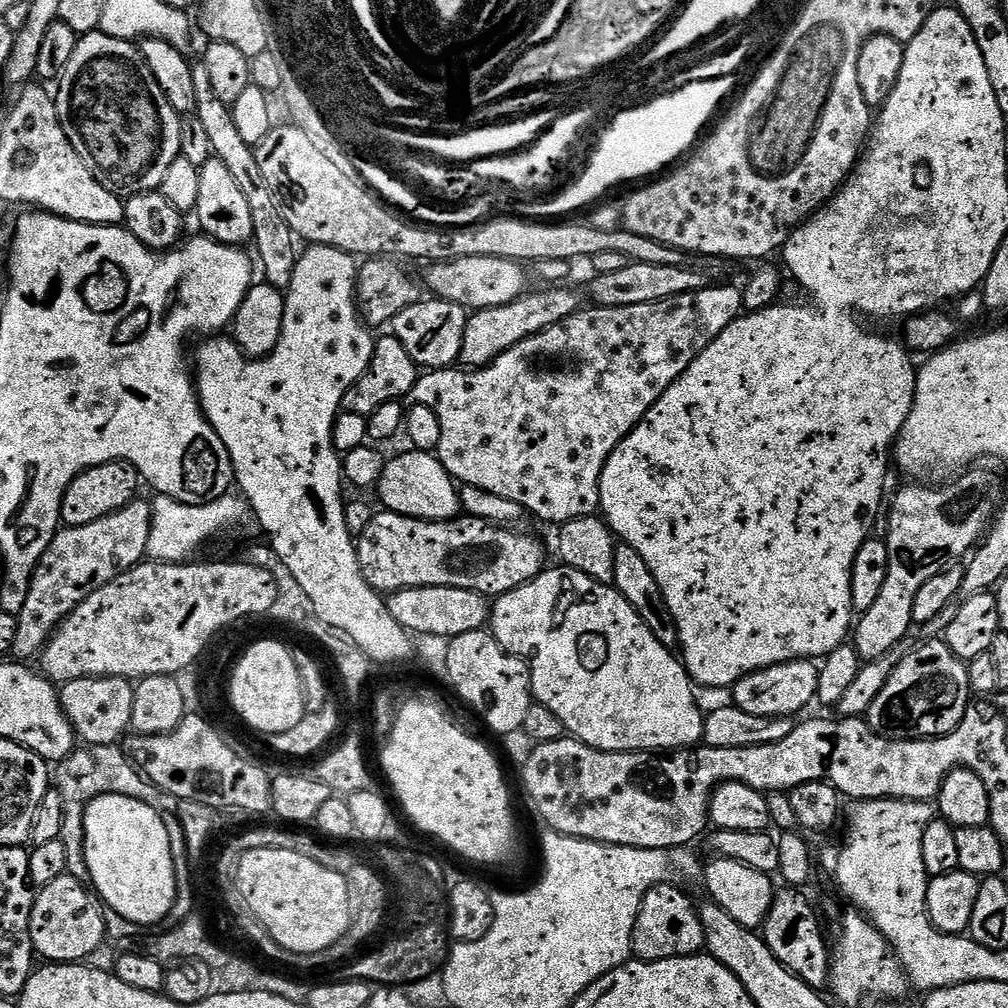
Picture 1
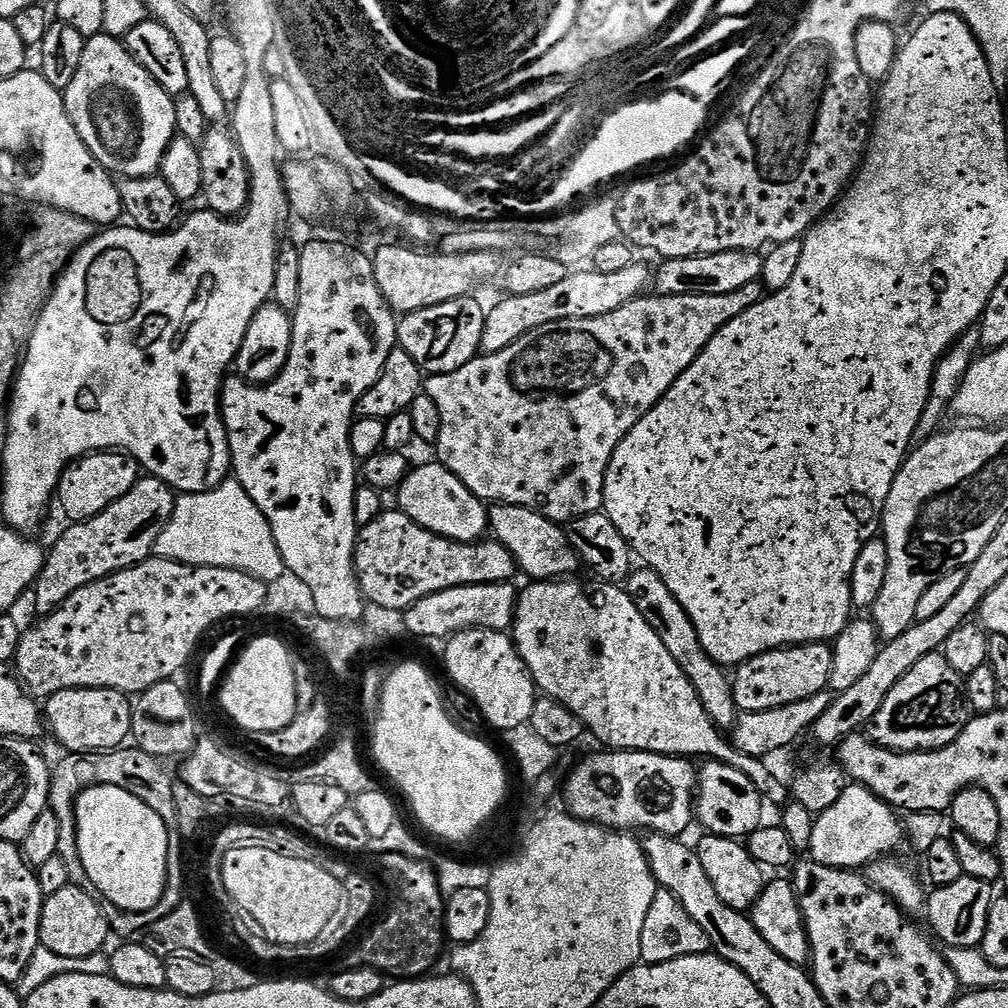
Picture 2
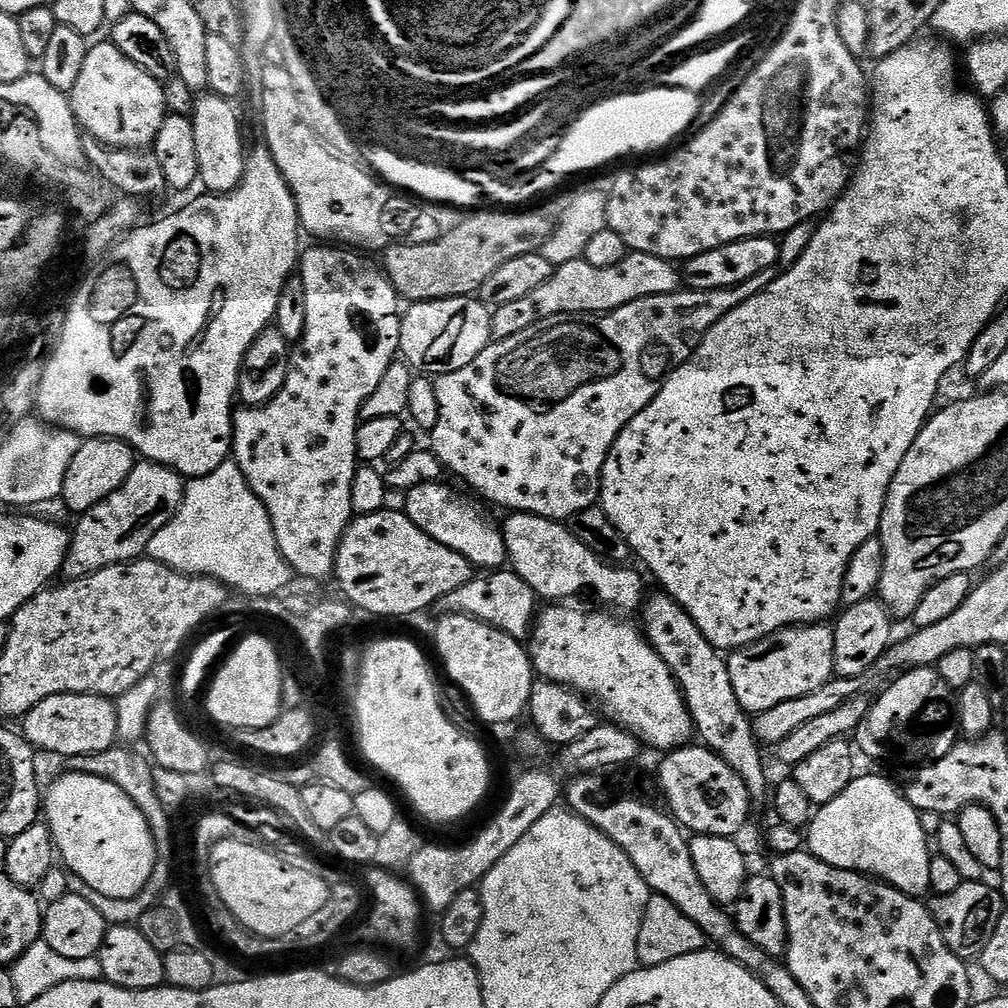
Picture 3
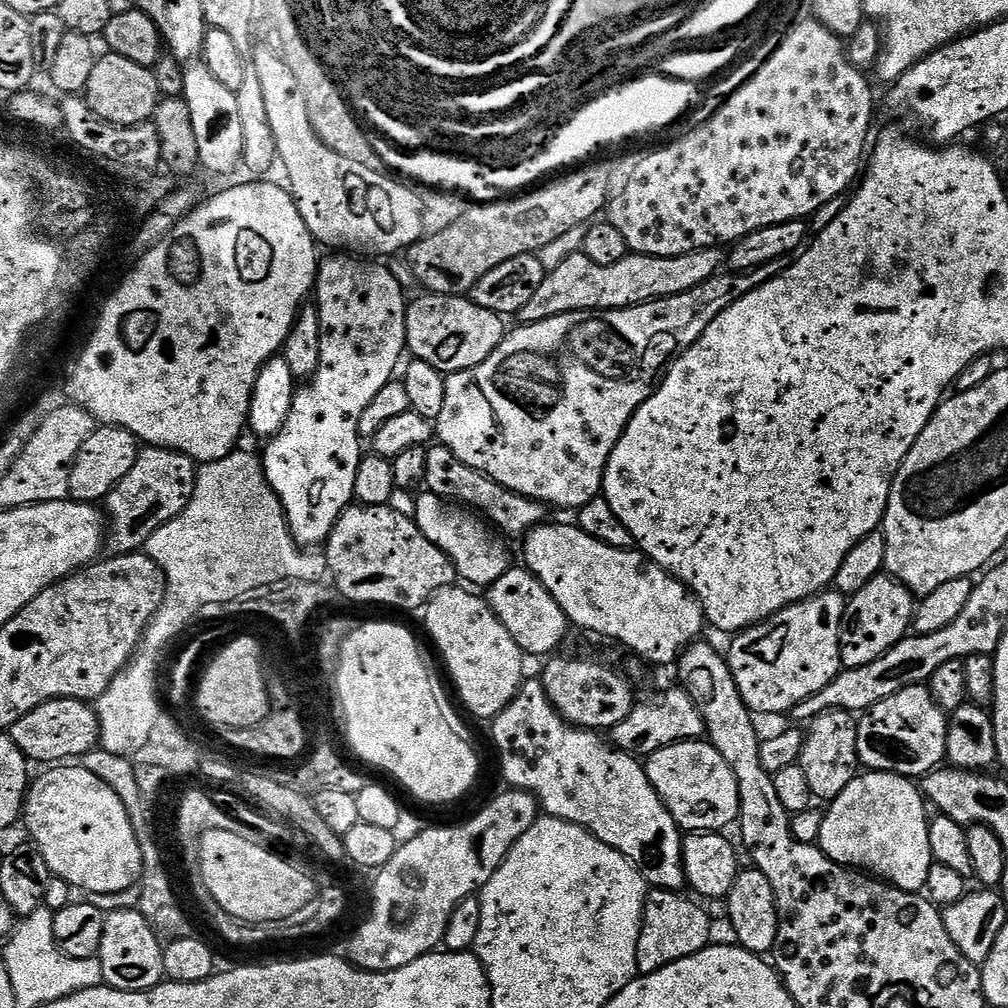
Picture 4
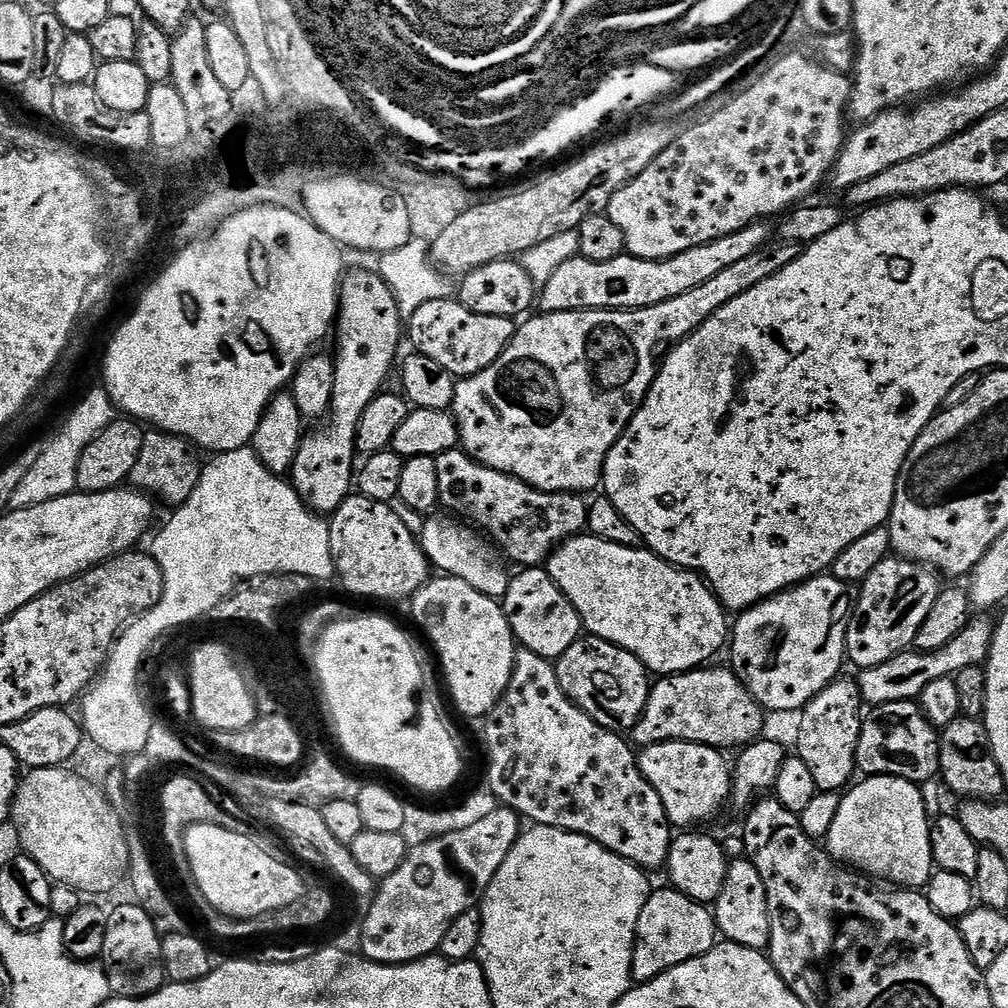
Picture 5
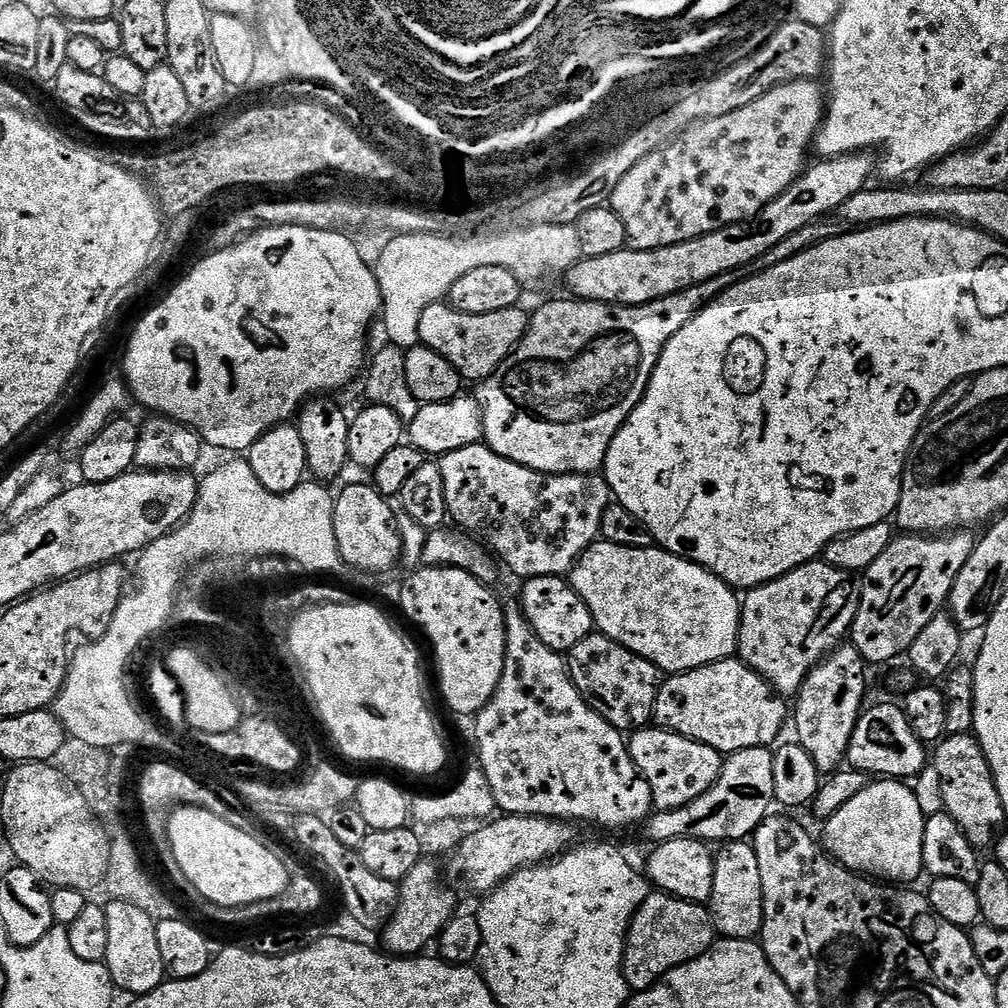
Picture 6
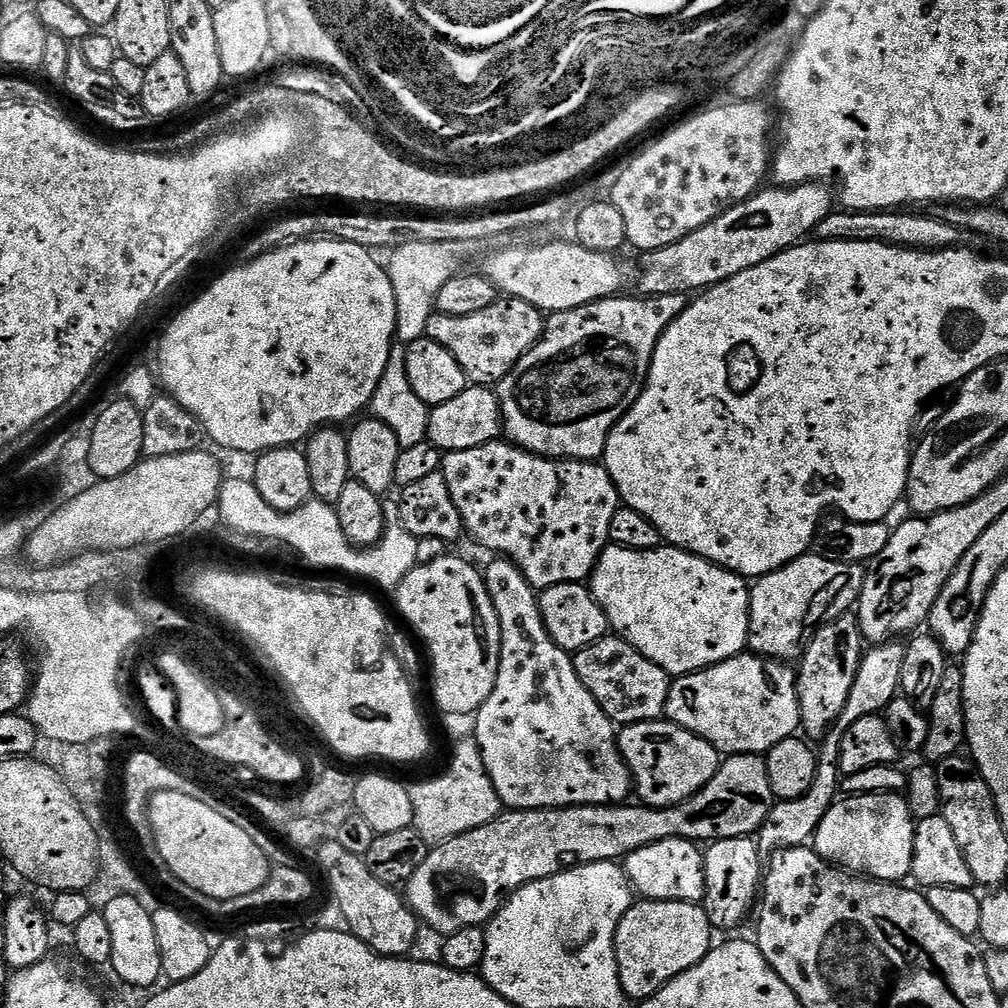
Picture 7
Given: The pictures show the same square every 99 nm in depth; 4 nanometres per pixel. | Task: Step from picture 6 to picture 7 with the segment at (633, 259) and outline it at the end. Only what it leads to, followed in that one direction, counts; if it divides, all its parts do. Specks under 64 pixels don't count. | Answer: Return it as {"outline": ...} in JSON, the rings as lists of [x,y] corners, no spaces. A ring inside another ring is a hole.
{"outline":[[[827,183],[765,187],[746,202],[735,204],[733,208],[726,210],[706,226],[702,226],[702,230],[694,230],[694,234],[686,234],[686,238],[665,248],[643,253],[639,291],[646,296],[661,296],[662,294],[696,294],[701,290],[713,288],[715,284],[721,284],[726,278],[734,278],[734,274],[742,274],[742,270],[750,270],[750,266],[758,266],[787,248],[795,248],[805,238],[811,237],[815,233],[818,222],[822,222],[822,218],[829,216],[832,211],[834,211],[834,192]]]}

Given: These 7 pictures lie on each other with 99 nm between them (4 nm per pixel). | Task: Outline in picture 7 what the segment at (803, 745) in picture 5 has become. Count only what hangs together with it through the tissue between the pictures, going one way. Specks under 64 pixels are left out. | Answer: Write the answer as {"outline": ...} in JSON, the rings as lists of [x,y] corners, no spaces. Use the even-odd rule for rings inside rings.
{"outline":[[[855,615],[840,616],[834,622],[816,629],[814,638],[798,661],[796,689],[800,703],[800,727],[809,741],[823,741],[824,736],[836,724],[846,698],[854,686],[854,674],[866,651],[866,641]]]}

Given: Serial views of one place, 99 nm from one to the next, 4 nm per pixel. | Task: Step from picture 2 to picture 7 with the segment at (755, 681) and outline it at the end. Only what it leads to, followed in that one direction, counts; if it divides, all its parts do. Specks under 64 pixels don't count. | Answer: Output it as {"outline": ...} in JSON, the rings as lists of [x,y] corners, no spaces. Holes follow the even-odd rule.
{"outline":[[[805,554],[759,577],[750,588],[748,648],[761,658],[799,661],[817,628],[853,611],[860,599],[865,571],[862,564],[830,562],[821,556]]]}

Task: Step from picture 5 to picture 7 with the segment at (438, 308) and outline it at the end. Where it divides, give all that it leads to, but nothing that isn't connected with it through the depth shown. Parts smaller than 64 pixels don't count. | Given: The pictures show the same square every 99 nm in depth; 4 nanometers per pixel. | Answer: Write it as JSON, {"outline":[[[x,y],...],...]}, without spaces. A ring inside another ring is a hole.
{"outline":[[[498,298],[486,306],[486,310],[478,310],[478,314],[447,316],[436,312],[428,320],[427,339],[438,342],[438,346],[446,346],[473,385],[496,386],[539,342],[545,319],[545,313],[530,306],[530,302]]]}

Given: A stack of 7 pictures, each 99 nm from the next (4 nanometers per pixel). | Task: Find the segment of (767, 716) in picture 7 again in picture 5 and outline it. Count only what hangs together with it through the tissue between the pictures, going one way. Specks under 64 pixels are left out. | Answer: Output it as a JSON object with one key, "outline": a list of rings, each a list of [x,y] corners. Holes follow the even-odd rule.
{"outline":[[[705,666],[691,672],[679,672],[676,676],[659,677],[651,685],[642,718],[638,718],[638,722],[631,730],[631,743],[645,749],[658,742],[681,740],[691,744],[705,744],[721,750],[729,750],[728,748],[736,750],[757,739],[763,733],[760,731],[763,730],[766,719],[764,709],[746,690],[746,686],[742,686],[742,682],[732,673],[731,667],[711,668]]]}

